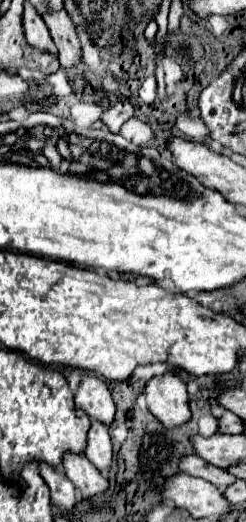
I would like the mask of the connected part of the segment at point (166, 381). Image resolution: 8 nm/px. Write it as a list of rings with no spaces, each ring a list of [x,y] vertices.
[[[172,371],[156,375],[146,383],[146,403],[152,415],[166,427],[182,425],[190,419],[186,383]]]

